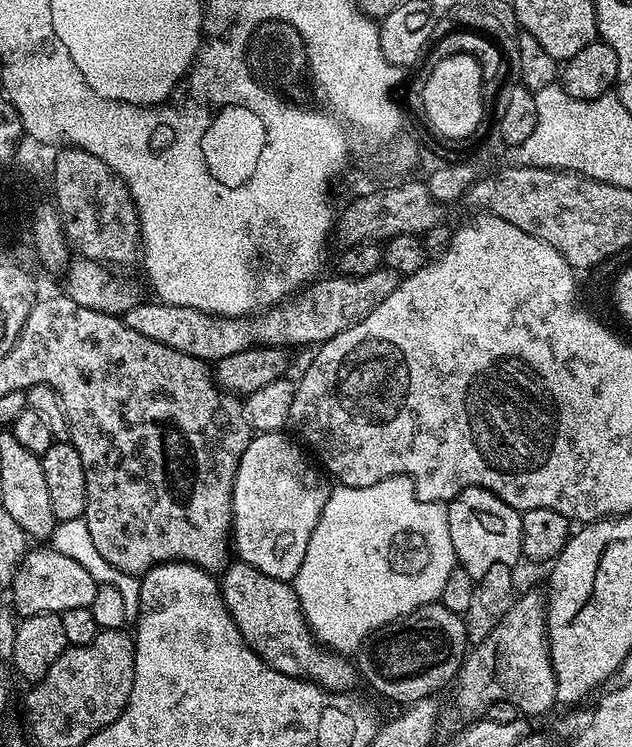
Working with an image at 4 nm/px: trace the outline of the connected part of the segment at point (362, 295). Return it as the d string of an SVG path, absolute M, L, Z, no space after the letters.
M381 267L376 272L365 276L345 276L337 274L333 280L317 279L307 285L302 294L293 295L283 302L269 307L265 316L257 320L244 320L240 316L214 316L211 312L199 312L193 308L182 308L173 304L138 302L125 312L122 319L126 326L144 332L146 338L154 342L162 342L179 352L190 354L205 362L215 362L230 354L245 352L257 344L260 346L289 346L288 344L325 344L330 338L342 334L342 330L350 330L378 302L394 294L400 285L401 277L397 273Z

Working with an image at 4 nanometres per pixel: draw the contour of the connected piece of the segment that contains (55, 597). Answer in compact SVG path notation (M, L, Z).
M36 546L24 555L23 562L16 569L10 597L21 617L47 612L59 614L66 610L91 608L97 587L94 577L87 573L86 566L78 566L74 558L59 556L50 546Z

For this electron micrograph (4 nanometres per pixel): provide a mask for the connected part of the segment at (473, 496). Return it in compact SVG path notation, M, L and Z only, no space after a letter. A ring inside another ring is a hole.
M467 488L447 501L450 542L454 542L456 563L473 577L479 578L498 563L515 565L522 556L521 513L502 502L485 488Z

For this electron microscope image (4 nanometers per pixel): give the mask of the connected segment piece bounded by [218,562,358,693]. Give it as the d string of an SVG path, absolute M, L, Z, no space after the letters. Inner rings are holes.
M232 562L223 569L218 583L222 602L226 602L238 634L258 658L282 674L317 684L325 692L351 693L355 689L352 687L358 681L357 665L353 661L351 664L347 655L333 654L312 635L300 612L296 589L289 581L270 578L249 564Z

